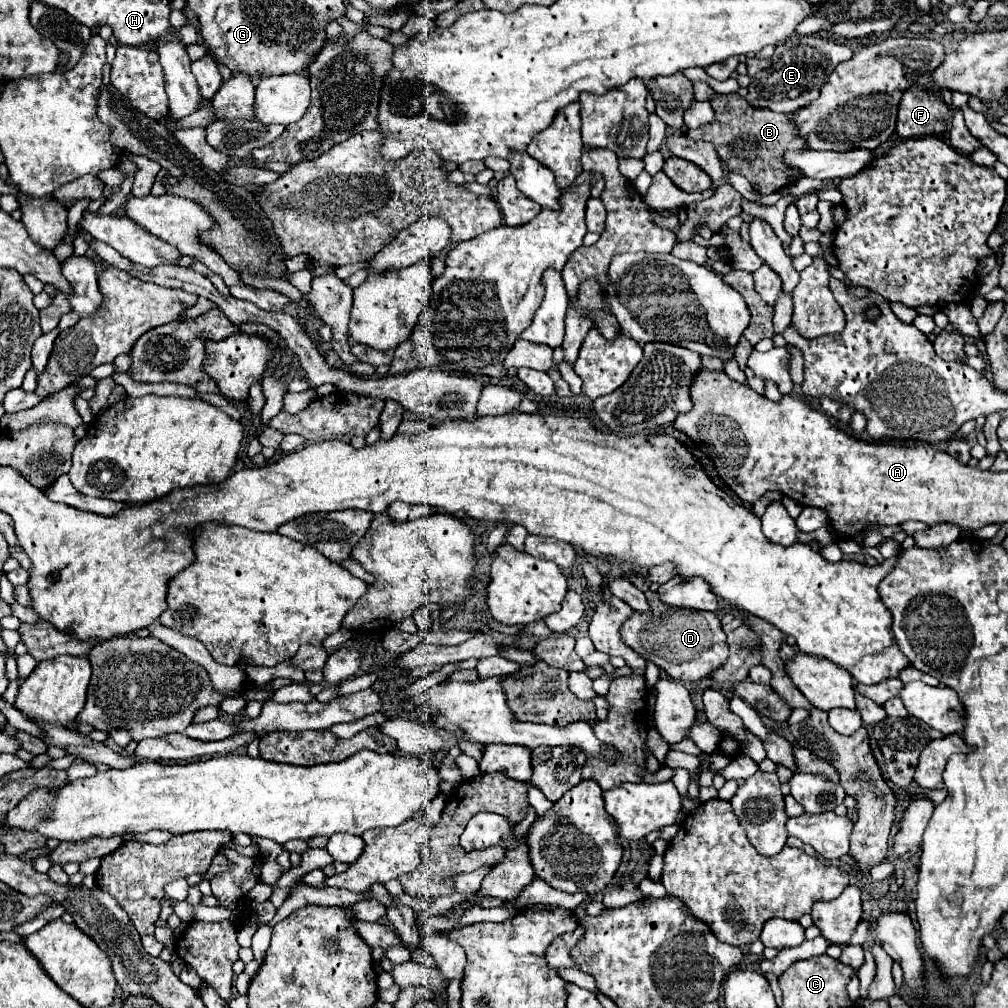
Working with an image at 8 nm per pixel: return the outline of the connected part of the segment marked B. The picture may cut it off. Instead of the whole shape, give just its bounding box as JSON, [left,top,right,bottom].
[687,92,803,194]

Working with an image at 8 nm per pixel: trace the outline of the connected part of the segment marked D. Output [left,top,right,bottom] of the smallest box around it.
[621,592,729,682]

